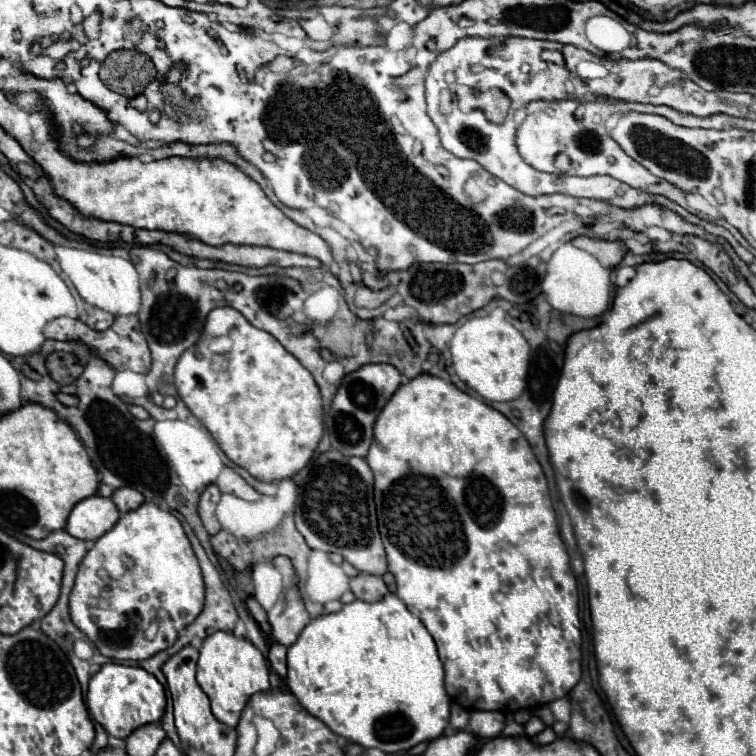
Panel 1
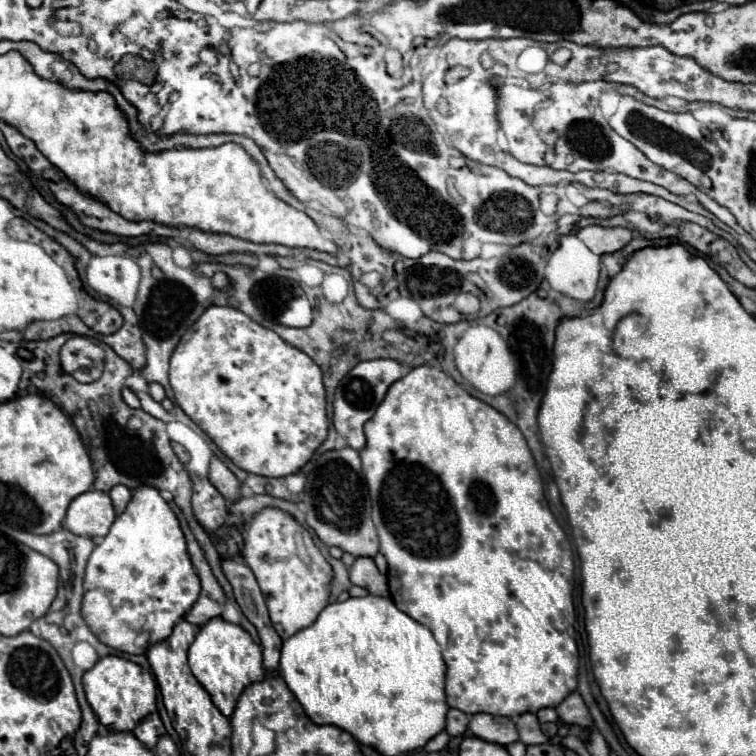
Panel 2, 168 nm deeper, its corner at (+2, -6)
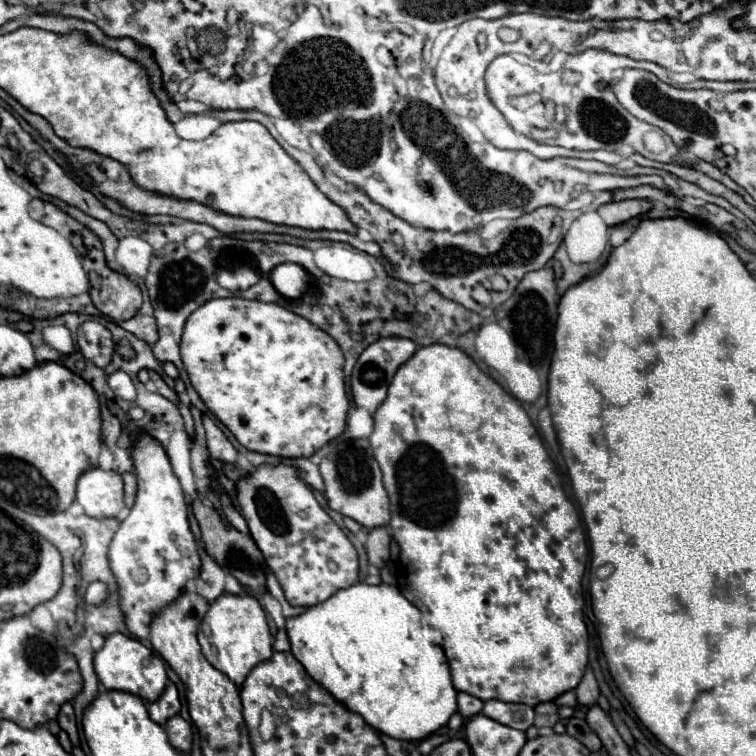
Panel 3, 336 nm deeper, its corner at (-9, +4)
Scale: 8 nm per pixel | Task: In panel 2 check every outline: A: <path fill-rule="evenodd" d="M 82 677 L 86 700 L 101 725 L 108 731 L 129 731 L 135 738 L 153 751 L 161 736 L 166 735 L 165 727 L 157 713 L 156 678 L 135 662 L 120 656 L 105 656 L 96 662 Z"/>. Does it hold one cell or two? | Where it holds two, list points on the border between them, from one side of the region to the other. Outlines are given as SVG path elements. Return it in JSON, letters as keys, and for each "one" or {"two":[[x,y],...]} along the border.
{"A":{"two":[[155,711],[149,713],[132,731]]}}

